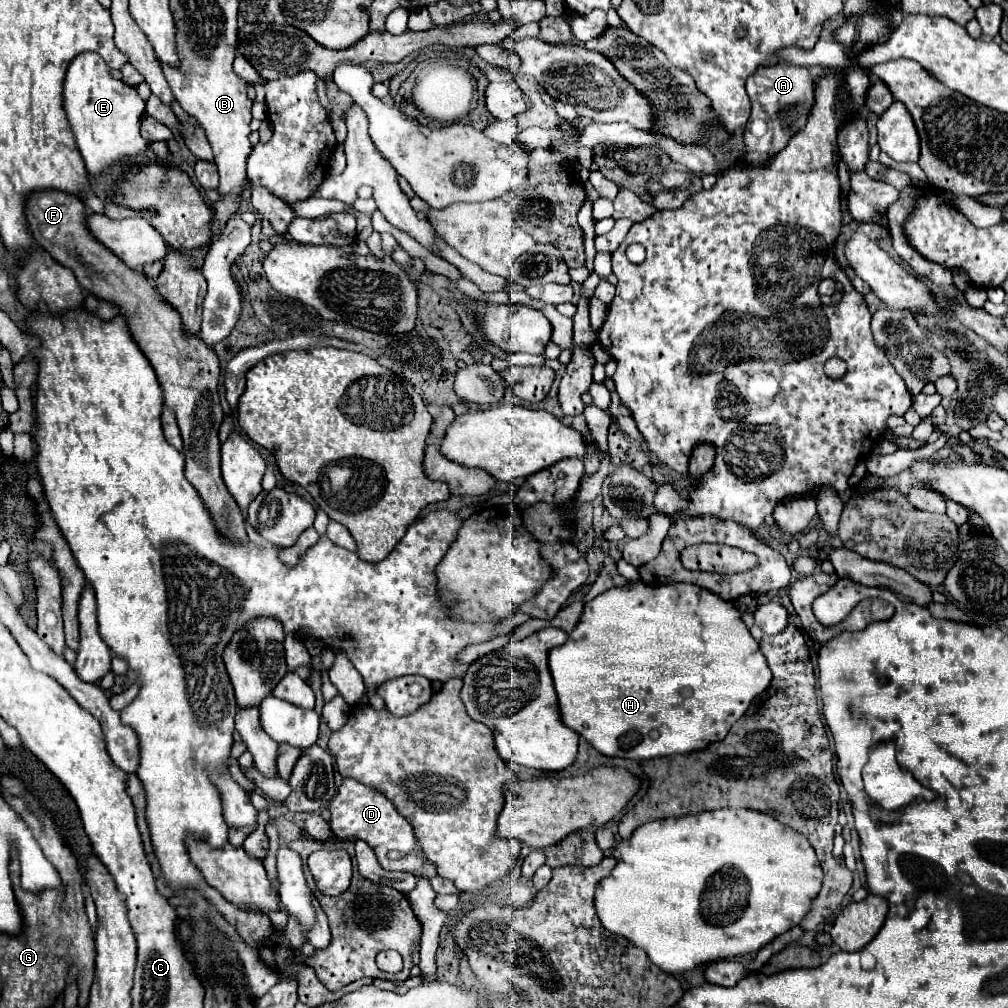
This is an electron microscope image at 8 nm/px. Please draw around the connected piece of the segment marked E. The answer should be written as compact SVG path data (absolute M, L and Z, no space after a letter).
M80 53L70 63L64 79L64 111L90 177L96 179L116 161L136 159L148 151L148 143L140 135L144 107L146 103L134 87L110 77L110 67L100 55Z

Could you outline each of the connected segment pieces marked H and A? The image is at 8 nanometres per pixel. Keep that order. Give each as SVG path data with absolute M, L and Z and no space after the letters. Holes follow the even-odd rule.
M636 581L626 587L612 587L604 593L600 593L598 597L594 597L590 603L584 605L580 621L574 627L574 631L570 633L568 641L550 651L548 665L550 665L550 673L554 679L556 693L558 693L562 723L566 727L570 727L572 731L580 733L598 753L602 753L606 757L624 757L624 759L636 759L636 761L700 751L700 749L708 747L710 743L724 739L726 733L730 731L730 727L746 713L752 699L758 697L770 685L770 679L772 679L770 667L760 651L760 645L750 635L738 609L730 601L722 601L720 597L712 595L710 591L704 591L702 587L696 587L690 583L648 587L642 581Z
M776 63L768 67L760 67L756 73L752 73L746 81L746 93L752 103L752 113L744 131L744 143L746 143L746 153L744 157L748 161L762 161L762 159L772 159L776 153L780 153L786 143L806 127L808 115L816 103L816 83L818 79L826 73L822 65L814 67L796 67L788 63ZM762 119L766 121L766 133L762 137L754 137L750 133L750 121Z

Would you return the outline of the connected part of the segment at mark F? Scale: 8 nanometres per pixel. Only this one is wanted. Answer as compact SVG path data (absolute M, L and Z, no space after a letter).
M40 191L28 199L26 211L28 225L36 243L46 249L52 259L68 267L76 275L82 289L120 309L120 315L124 315L132 339L138 343L152 369L156 371L158 383L164 393L164 405L176 413L178 427L184 439L182 453L186 457L186 479L204 499L218 529L230 539L246 539L242 511L238 509L234 497L228 493L220 475L218 429L224 413L220 409L218 397L220 363L216 353L198 335L188 335L184 331L180 313L158 295L156 287L148 283L144 273L138 273L124 265L90 233L86 223L86 205L82 203L82 199L60 191Z

